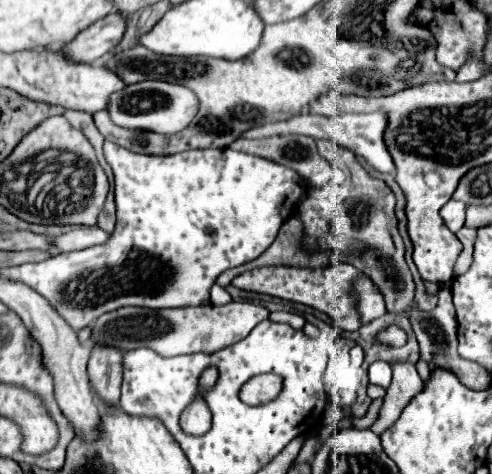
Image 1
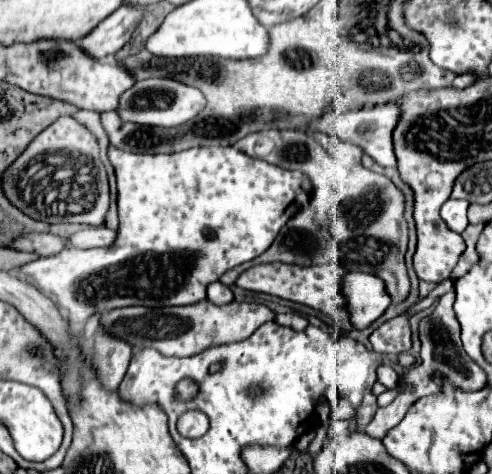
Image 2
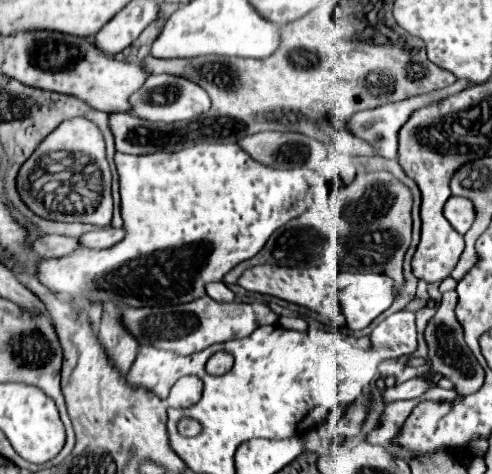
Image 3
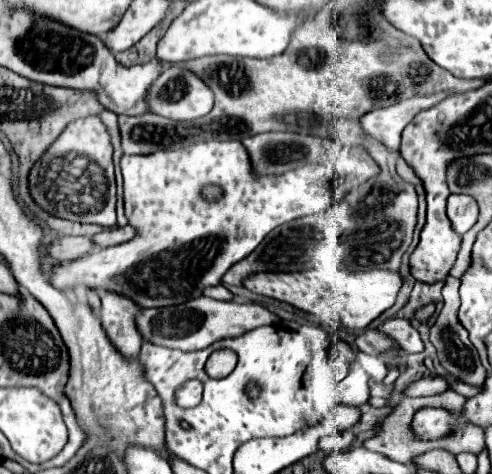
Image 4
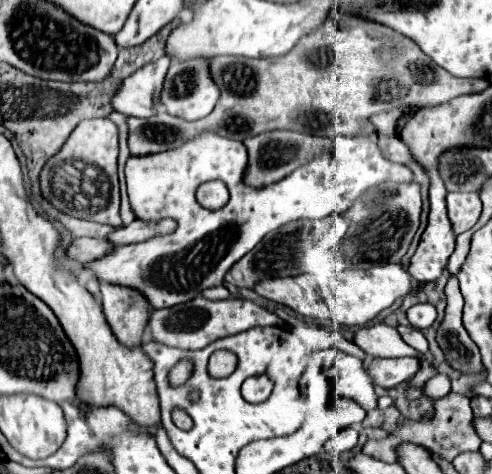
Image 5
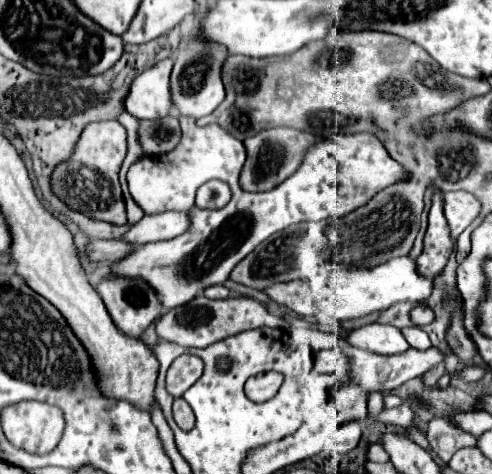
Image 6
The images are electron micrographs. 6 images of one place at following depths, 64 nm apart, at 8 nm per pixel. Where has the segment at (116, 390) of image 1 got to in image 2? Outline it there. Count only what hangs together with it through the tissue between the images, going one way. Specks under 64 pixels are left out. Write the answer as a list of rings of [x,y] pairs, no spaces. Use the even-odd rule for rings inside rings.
[[[100,328],[96,332],[92,364],[96,366],[96,372],[100,374],[100,378],[104,380],[102,382],[104,388],[120,386],[120,382],[128,370],[132,354],[134,354],[134,348],[128,342],[112,336],[104,328]]]

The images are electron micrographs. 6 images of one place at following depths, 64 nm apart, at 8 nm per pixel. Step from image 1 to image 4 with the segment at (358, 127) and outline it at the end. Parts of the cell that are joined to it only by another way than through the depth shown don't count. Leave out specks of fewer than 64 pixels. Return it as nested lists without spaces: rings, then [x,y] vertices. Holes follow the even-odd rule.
[[[432,94],[432,96],[414,96],[410,100],[400,100],[392,106],[372,110],[360,118],[362,128],[368,136],[380,138],[382,144],[388,148],[398,148],[400,146],[400,134],[404,126],[420,112],[426,110],[438,102],[442,102],[446,96],[442,94]]]

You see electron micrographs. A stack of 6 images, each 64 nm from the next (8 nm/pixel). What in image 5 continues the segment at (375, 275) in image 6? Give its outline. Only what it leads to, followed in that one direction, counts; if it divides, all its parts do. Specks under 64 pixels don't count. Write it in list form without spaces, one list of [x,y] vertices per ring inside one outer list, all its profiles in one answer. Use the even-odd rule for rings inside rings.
[[[384,264],[370,270],[342,270],[338,272],[322,290],[322,300],[330,310],[330,316],[334,322],[344,326],[364,326],[376,314],[392,306],[398,298],[406,298],[410,294],[418,294],[422,288],[412,278],[408,268],[402,264]]]

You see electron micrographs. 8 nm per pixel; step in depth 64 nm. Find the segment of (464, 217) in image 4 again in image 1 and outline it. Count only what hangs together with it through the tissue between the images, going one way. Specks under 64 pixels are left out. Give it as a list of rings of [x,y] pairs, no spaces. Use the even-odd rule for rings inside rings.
[[[448,200],[442,206],[440,216],[444,218],[444,224],[452,232],[458,232],[464,226],[464,222],[466,222],[466,204],[464,202],[456,202],[456,200]]]

